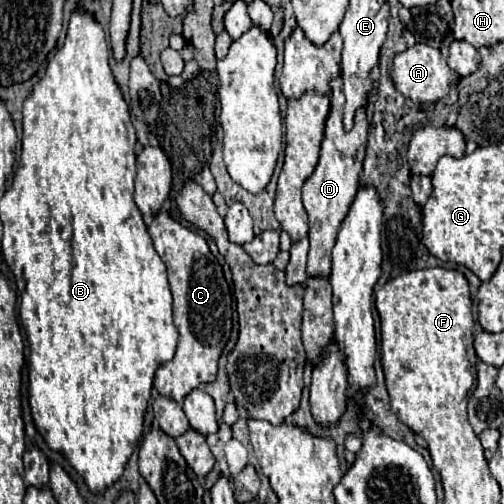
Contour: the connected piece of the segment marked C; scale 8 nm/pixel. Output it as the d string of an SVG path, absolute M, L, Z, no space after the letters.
M163 210L149 224L149 234L157 254L167 266L173 292L173 320L179 330L177 352L169 362L157 368L153 386L159 394L181 404L193 388L215 380L217 360L231 336L231 292L223 278L223 270L203 236L181 226Z

